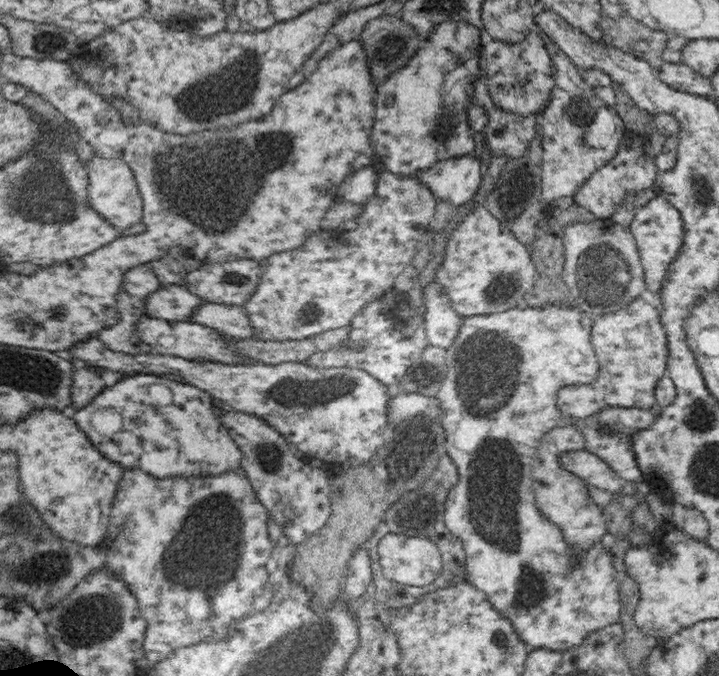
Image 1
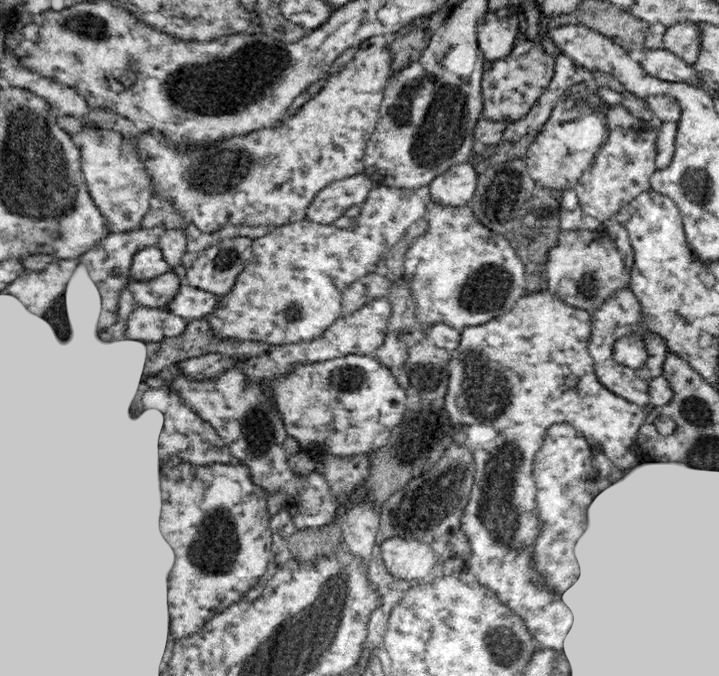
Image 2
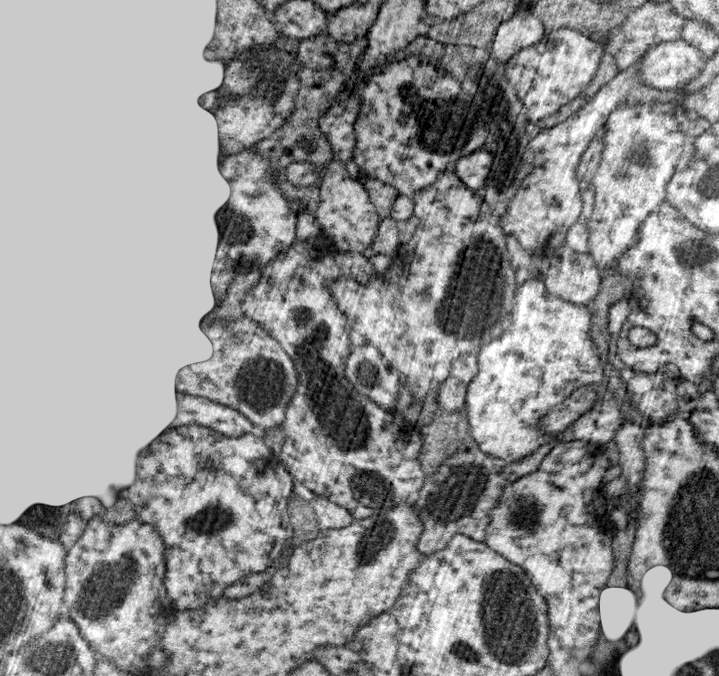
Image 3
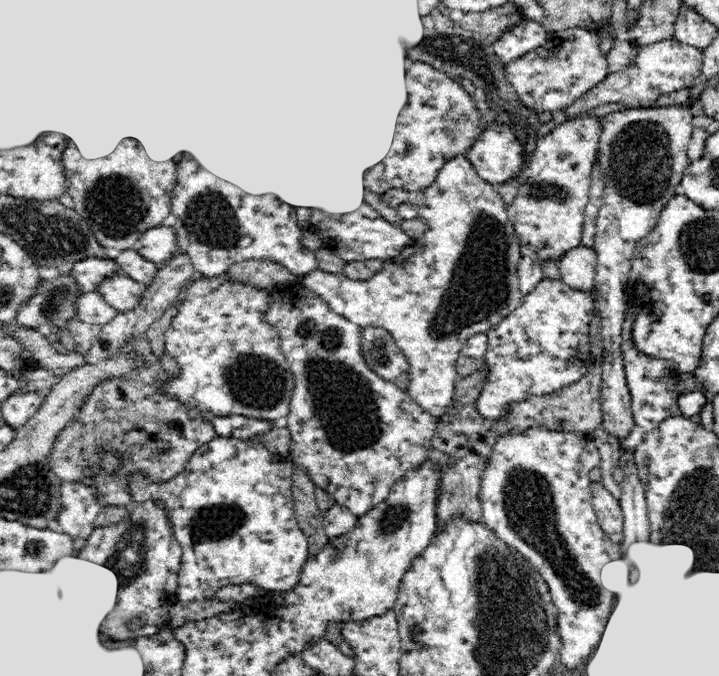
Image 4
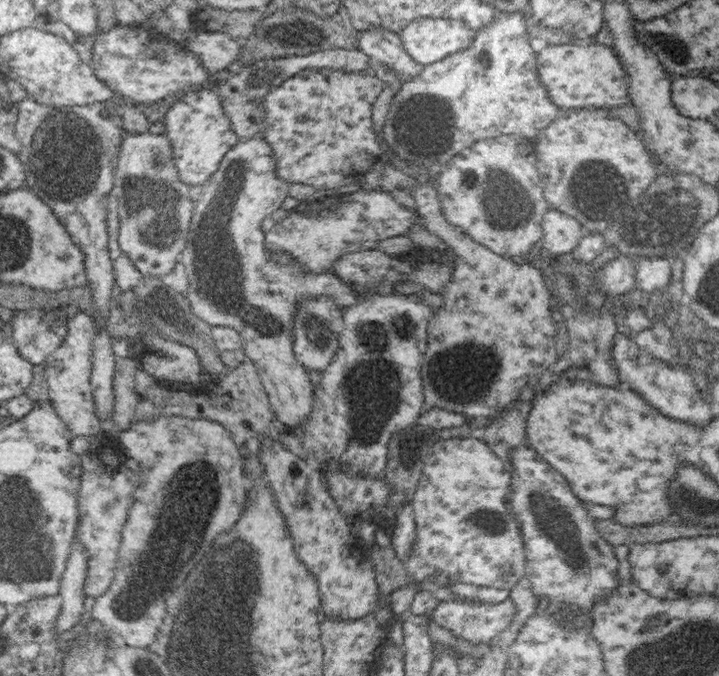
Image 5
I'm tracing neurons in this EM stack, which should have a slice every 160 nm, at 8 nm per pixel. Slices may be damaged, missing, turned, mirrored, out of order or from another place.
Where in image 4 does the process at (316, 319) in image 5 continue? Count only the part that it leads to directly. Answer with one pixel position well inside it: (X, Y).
(382, 355)

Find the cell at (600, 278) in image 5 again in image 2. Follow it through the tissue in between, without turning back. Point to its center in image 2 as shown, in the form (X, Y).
(144, 324)

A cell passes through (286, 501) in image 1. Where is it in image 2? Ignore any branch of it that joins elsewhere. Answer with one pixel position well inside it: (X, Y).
(240, 404)

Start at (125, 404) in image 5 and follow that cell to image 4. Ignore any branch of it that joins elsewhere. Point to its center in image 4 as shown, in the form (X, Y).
(610, 454)

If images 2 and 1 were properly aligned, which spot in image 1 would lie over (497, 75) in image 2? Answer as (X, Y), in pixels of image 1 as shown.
(509, 57)

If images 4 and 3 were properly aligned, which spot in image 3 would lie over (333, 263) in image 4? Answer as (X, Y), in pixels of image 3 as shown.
(334, 257)

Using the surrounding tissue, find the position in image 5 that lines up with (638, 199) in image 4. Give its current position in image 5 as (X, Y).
(70, 198)

